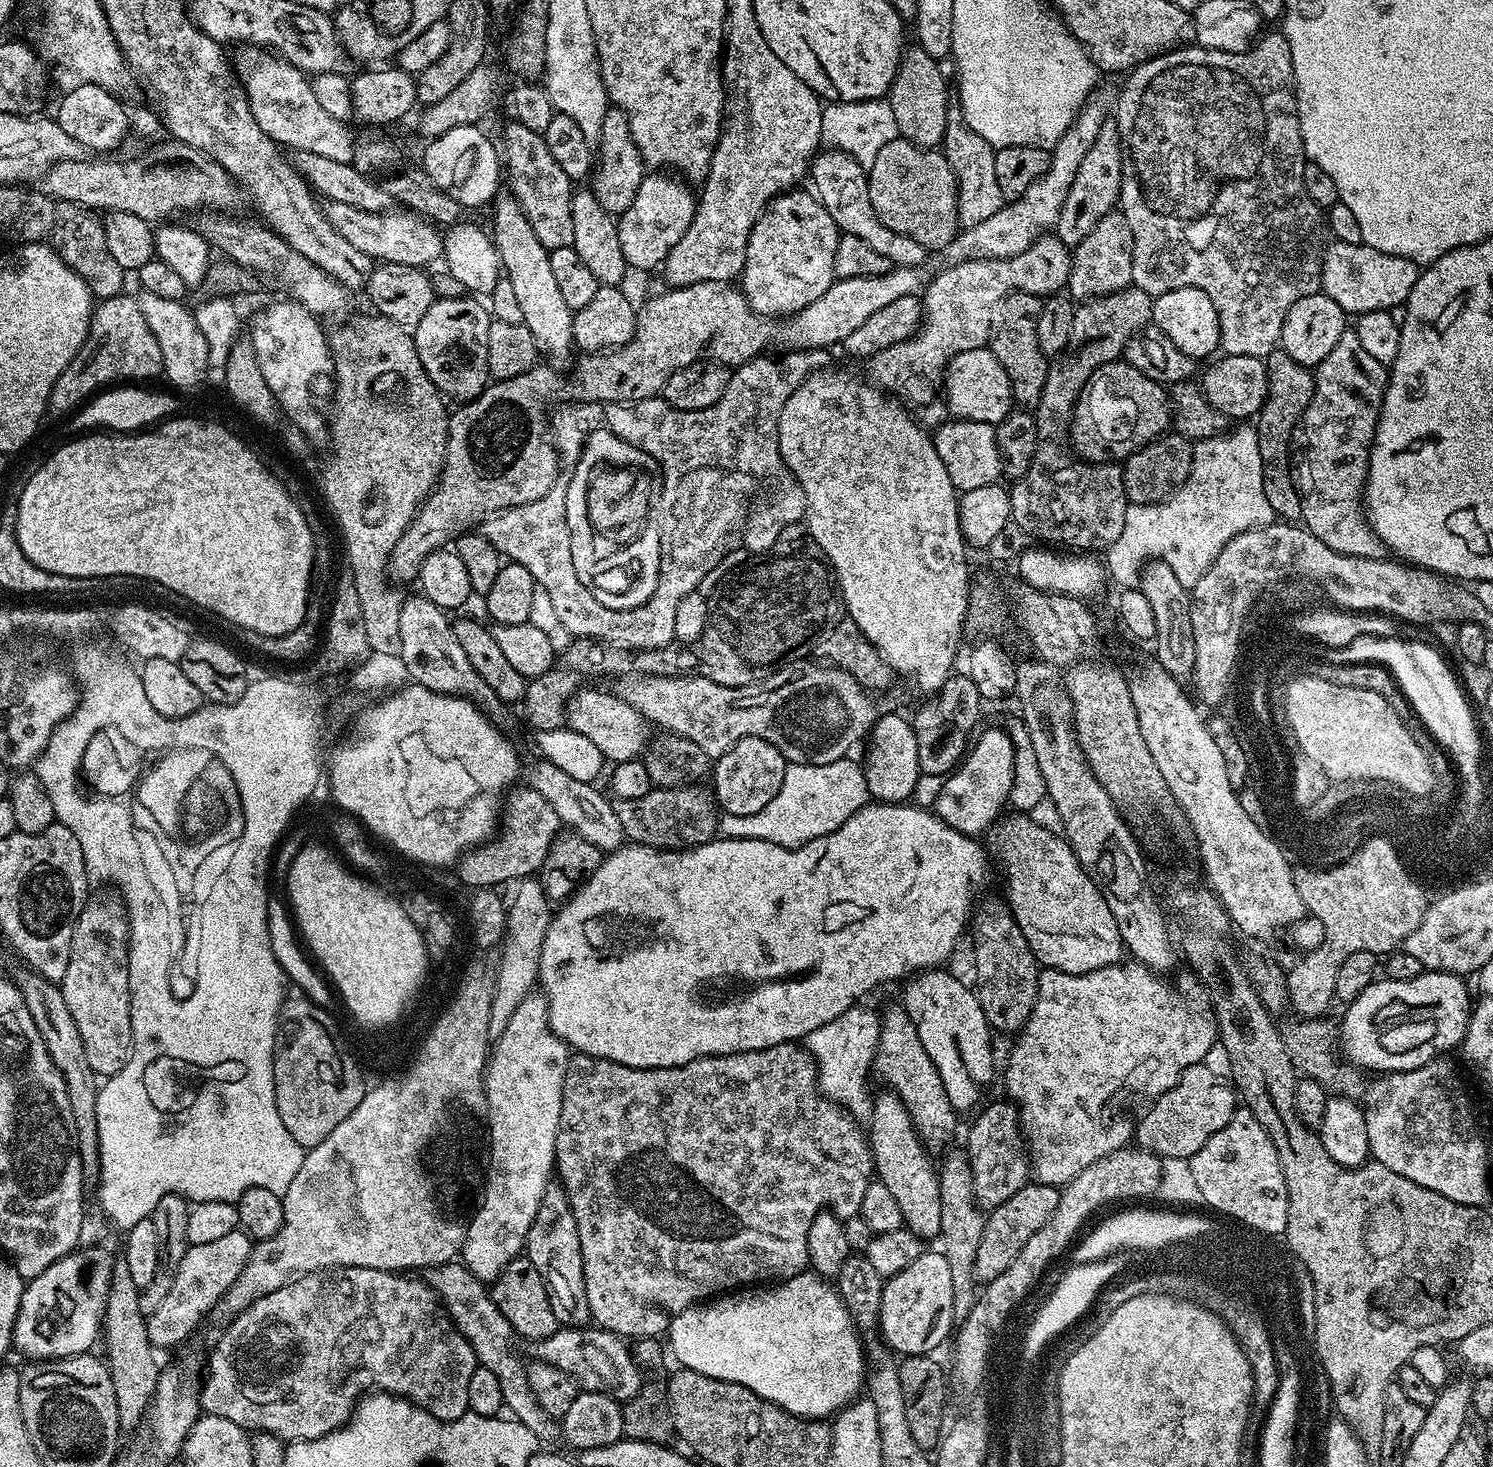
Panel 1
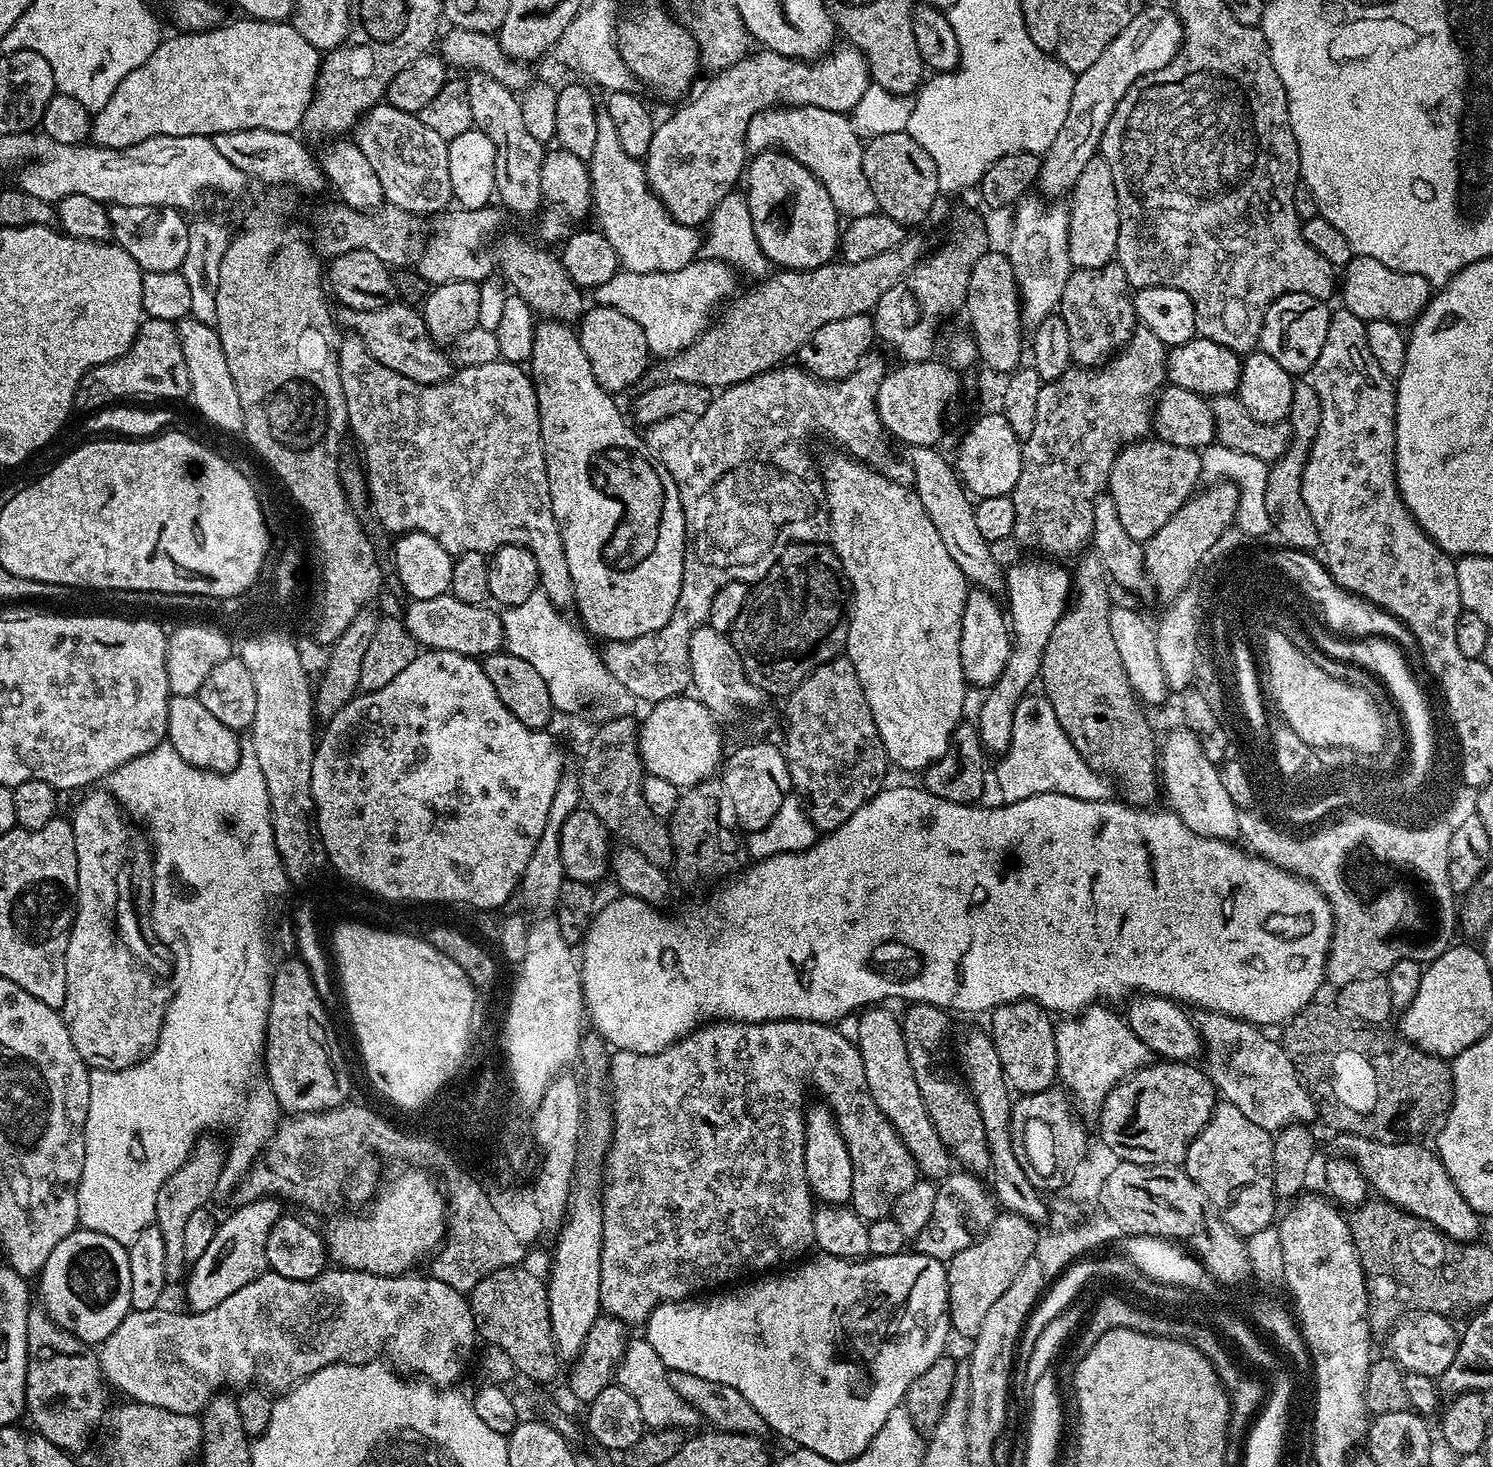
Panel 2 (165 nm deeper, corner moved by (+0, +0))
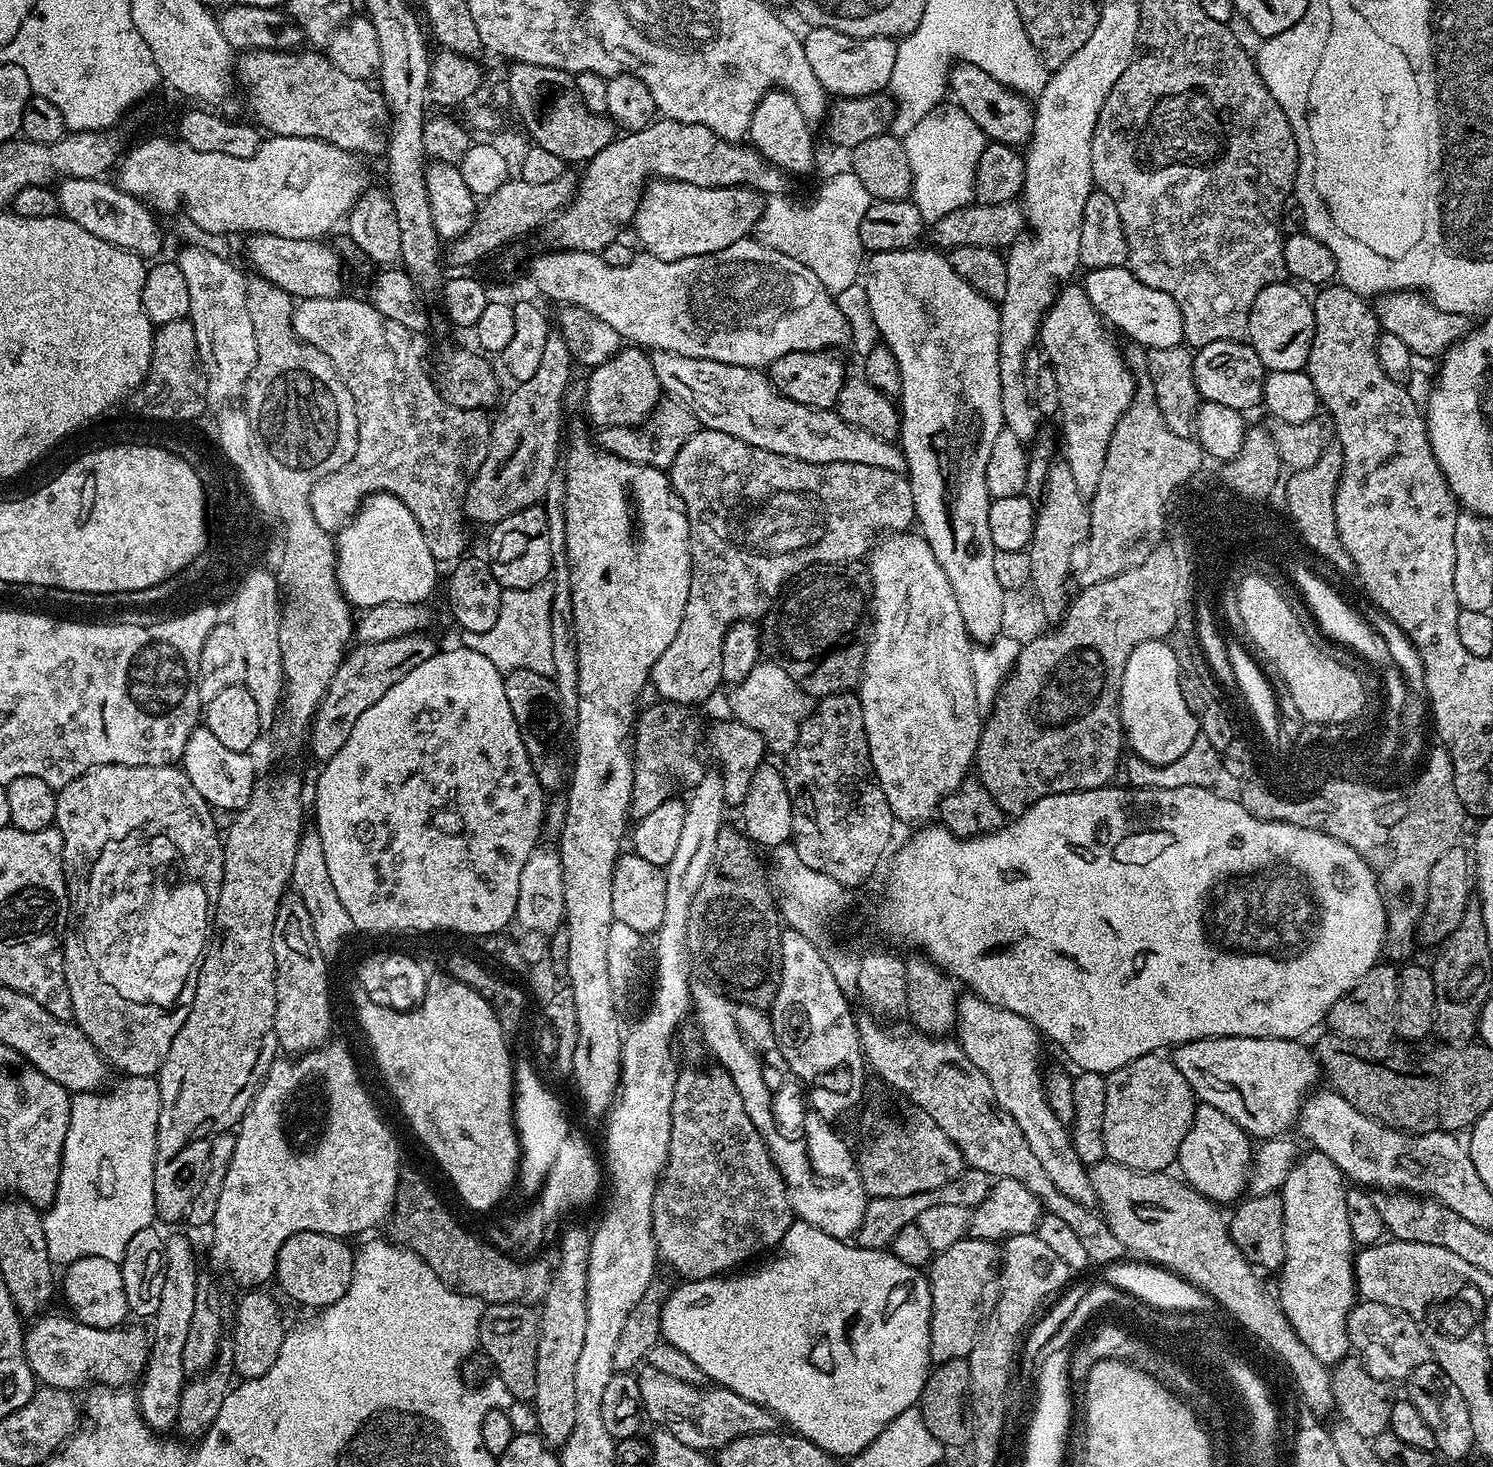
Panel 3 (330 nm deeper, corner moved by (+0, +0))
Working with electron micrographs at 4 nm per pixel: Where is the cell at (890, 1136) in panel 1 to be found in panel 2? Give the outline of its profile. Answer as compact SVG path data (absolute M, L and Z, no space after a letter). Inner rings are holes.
M869 1006L859 1013L859 1017L854 1043L860 1050L862 1070L866 1070L866 1086L870 1090L870 1098L874 1098L878 1110L890 1122L890 1126L894 1126L906 1150L910 1150L921 1177L943 1178L949 1175L954 1168L952 1153L942 1138L938 1138L938 1130L934 1130L934 1124L926 1114L922 1094L918 1094L918 1082L914 1082L914 1070L906 1054L901 1017L897 1013L895 1016L888 1006Z

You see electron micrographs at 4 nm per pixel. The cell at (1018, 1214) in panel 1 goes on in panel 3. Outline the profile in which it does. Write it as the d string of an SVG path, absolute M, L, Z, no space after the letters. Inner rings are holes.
M965 1238L954 1242L950 1250L935 1253L927 1269L932 1317L930 1318L929 1357L933 1361L963 1360L968 1357L982 1327L980 1299L988 1279L998 1268L998 1248L991 1240Z

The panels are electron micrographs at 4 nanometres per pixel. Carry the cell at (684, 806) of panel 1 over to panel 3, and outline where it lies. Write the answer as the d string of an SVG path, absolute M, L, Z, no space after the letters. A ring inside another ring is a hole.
M657 699L648 709L639 713L634 725L634 786L632 787L632 810L630 813L633 821L646 818L654 806L669 799L667 792L660 783L664 776L672 772L672 767L684 756L688 748L688 740L696 740L705 735L705 725L700 725L700 720L695 716L693 709L686 704L675 704L669 700Z

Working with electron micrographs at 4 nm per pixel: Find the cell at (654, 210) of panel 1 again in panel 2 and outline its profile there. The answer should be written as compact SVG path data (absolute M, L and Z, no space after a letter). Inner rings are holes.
M833 47L818 62L794 60L767 50L760 50L757 56L743 56L728 68L719 69L713 75L716 77L669 120L661 119L643 165L648 185L666 211L687 228L696 228L709 219L736 183L741 183L746 172L744 135L753 116L765 108L783 102L794 108L818 106L851 113L870 83L868 59L859 48L843 47Z

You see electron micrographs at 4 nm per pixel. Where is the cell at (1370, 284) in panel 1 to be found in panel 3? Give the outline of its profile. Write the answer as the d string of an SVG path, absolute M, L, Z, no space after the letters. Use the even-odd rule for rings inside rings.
M1419 290L1385 292L1375 301L1374 311L1376 319L1380 321L1381 329L1406 342L1406 346L1410 346L1412 355L1416 358L1443 357L1456 341L1461 340L1470 331L1469 317L1438 310L1438 306L1434 306L1431 300Z

